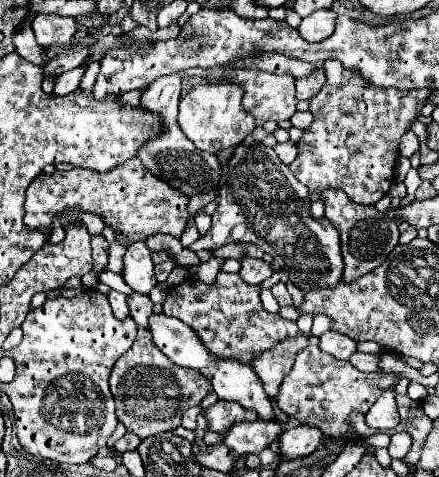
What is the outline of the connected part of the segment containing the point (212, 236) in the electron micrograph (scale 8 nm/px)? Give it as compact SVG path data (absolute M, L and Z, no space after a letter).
M262 143L254 145L238 145L232 151L232 157L222 173L222 185L220 185L220 195L218 195L218 209L212 215L212 227L210 231L194 241L190 245L192 251L200 249L218 249L226 243L232 241L242 241L242 243L254 243L260 249L264 249L268 255L272 255L274 265L290 279L296 287L302 291L310 289L324 289L324 287L334 287L342 279L344 263L342 263L342 253L340 253L340 235L330 225L326 219L314 219L310 213L310 193L306 185L302 185L288 165L284 165L276 151L272 147L264 147Z

